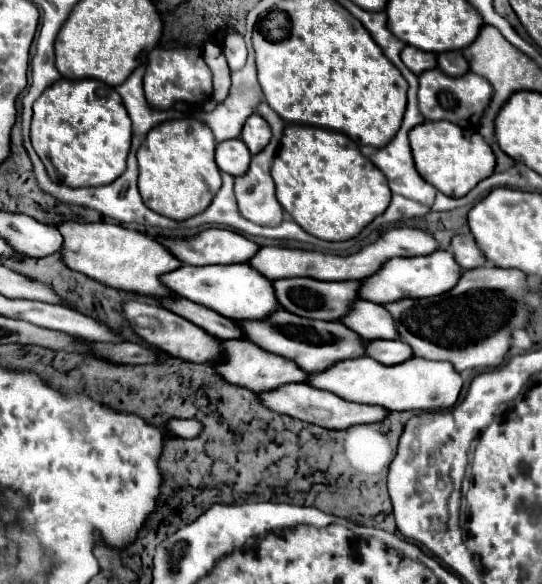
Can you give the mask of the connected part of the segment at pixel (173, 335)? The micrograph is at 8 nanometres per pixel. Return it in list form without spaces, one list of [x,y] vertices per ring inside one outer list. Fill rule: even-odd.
[[[130,298],[122,304],[122,316],[128,320],[128,324],[132,326],[134,334],[138,334],[148,346],[166,352],[174,358],[182,358],[182,360],[190,360],[190,362],[218,362],[220,360],[220,346],[218,346],[218,338],[206,334],[202,328],[186,322],[186,318],[178,318],[178,314],[170,314],[170,310],[162,310],[160,306],[150,306],[150,302],[142,302],[138,298]],[[138,316],[152,316],[156,320],[160,320],[158,328],[142,328],[138,326],[134,320]]]

